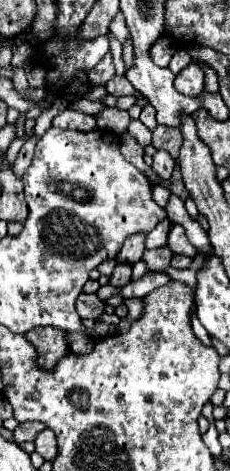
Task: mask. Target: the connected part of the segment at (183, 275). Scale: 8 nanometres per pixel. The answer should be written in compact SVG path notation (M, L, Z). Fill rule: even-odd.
M197 254L188 268L181 270L168 266L163 270L163 272L167 273L171 279L182 282L195 291L197 284L197 272L202 266L204 260L205 257L203 257L203 255Z

